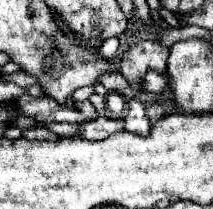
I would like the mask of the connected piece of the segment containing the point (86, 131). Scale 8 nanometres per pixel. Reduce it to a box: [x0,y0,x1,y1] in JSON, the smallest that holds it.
[80,116,124,140]

